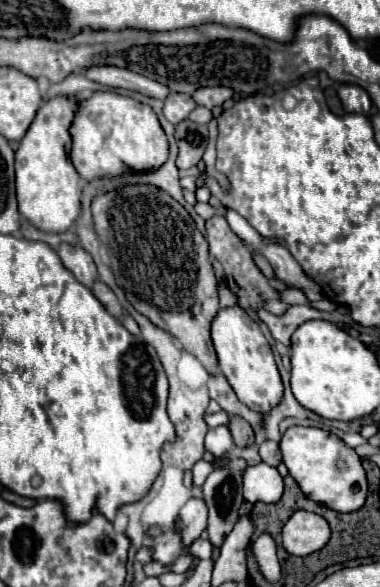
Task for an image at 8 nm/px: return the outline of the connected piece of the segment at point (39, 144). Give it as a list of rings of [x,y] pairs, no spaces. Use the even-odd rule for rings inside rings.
[[[56,96],[40,106],[34,122],[16,150],[16,198],[20,214],[38,230],[66,232],[80,214],[80,176],[74,170],[66,148],[70,146],[70,124],[76,112],[76,98]]]

